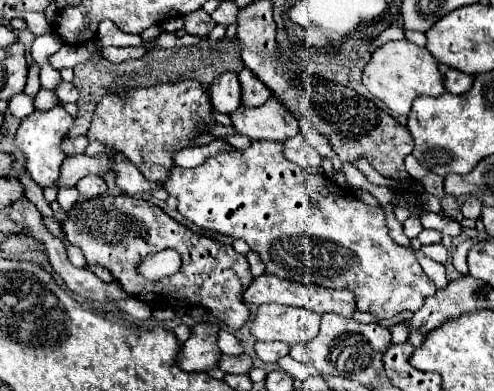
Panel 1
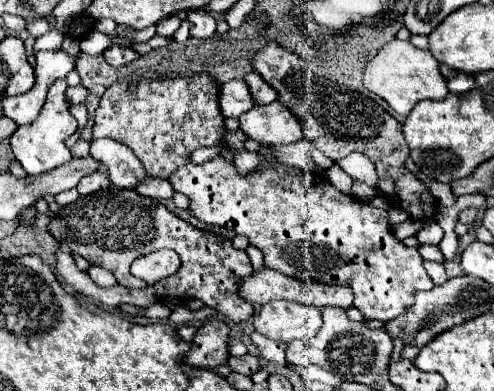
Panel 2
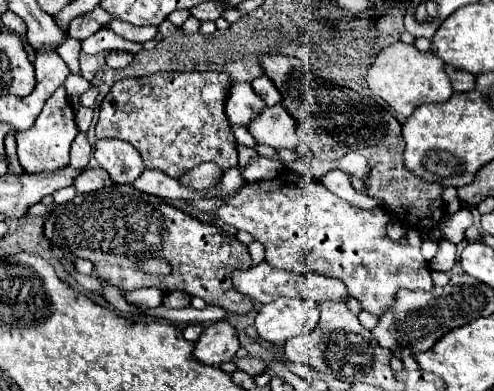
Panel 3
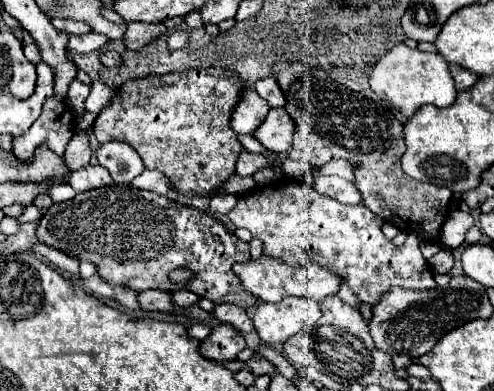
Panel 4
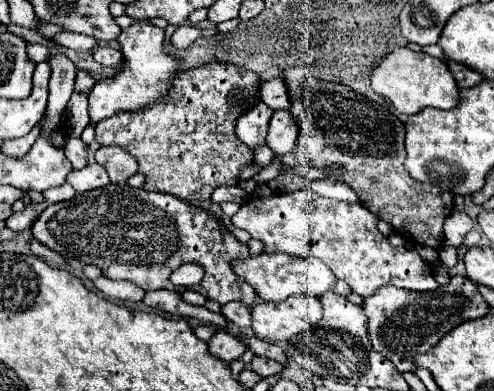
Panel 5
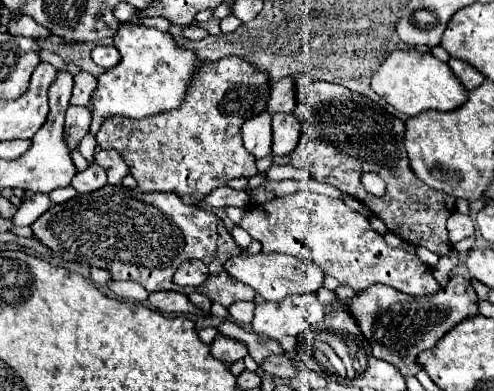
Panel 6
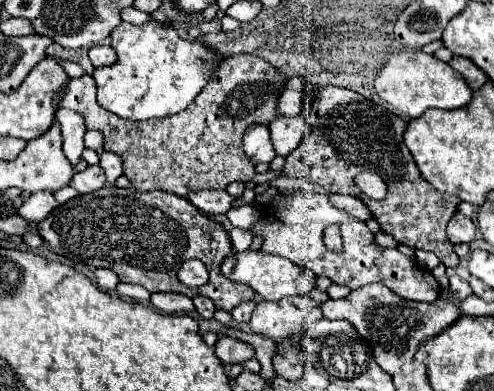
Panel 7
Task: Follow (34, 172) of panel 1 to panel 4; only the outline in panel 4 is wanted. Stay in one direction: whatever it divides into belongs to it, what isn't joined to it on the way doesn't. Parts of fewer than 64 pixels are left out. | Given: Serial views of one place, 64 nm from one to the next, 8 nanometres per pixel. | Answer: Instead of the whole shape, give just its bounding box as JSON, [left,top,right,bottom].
[14,96,72,162]

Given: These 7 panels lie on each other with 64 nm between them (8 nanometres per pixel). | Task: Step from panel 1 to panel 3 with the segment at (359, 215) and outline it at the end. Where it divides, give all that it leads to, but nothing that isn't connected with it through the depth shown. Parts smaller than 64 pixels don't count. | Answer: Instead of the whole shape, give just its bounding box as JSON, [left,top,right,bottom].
[178,162,432,316]

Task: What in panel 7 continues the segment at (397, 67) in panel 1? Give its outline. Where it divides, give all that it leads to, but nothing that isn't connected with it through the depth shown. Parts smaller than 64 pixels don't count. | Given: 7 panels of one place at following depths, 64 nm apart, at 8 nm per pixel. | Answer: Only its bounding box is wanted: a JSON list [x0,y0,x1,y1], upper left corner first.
[374,50,472,118]

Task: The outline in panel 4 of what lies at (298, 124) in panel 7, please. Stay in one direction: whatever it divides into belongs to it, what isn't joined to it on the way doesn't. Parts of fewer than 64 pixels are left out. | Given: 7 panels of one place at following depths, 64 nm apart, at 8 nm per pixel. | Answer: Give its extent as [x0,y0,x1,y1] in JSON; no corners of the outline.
[254,108,294,154]

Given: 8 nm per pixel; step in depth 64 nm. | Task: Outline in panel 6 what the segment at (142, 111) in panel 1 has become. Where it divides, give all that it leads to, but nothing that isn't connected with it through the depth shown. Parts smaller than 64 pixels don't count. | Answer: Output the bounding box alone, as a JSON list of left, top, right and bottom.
[96,58,270,204]

